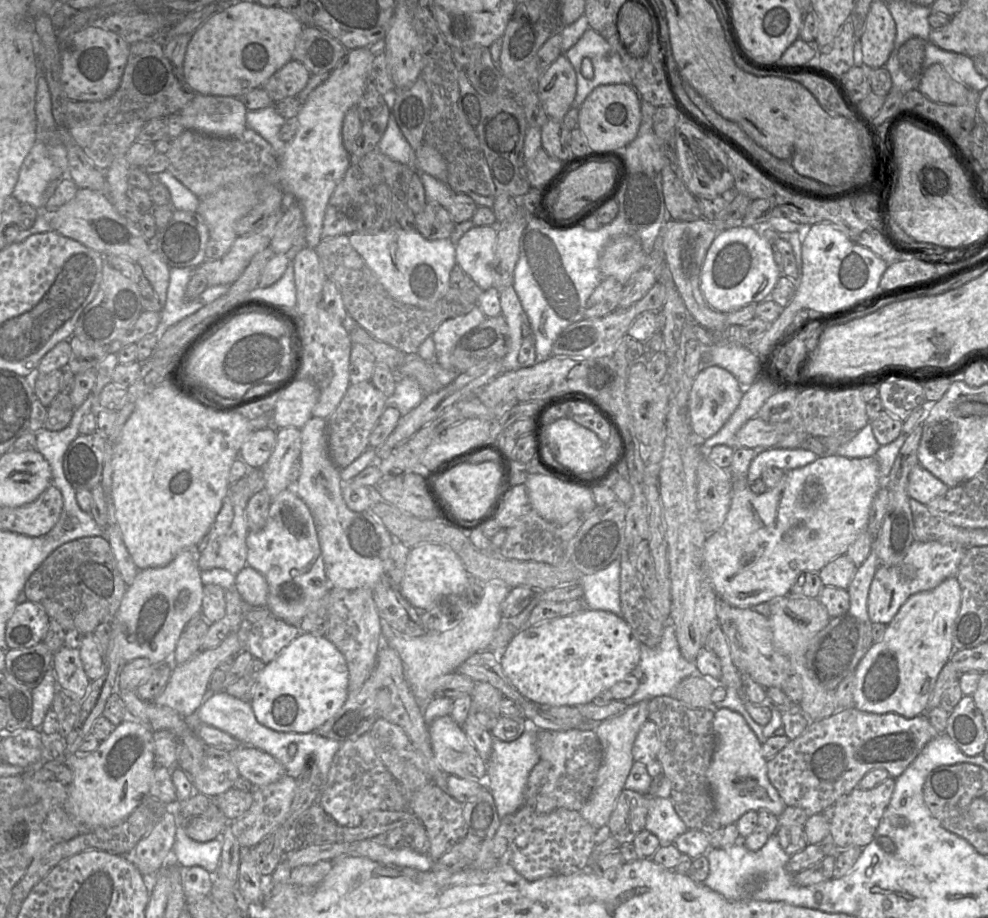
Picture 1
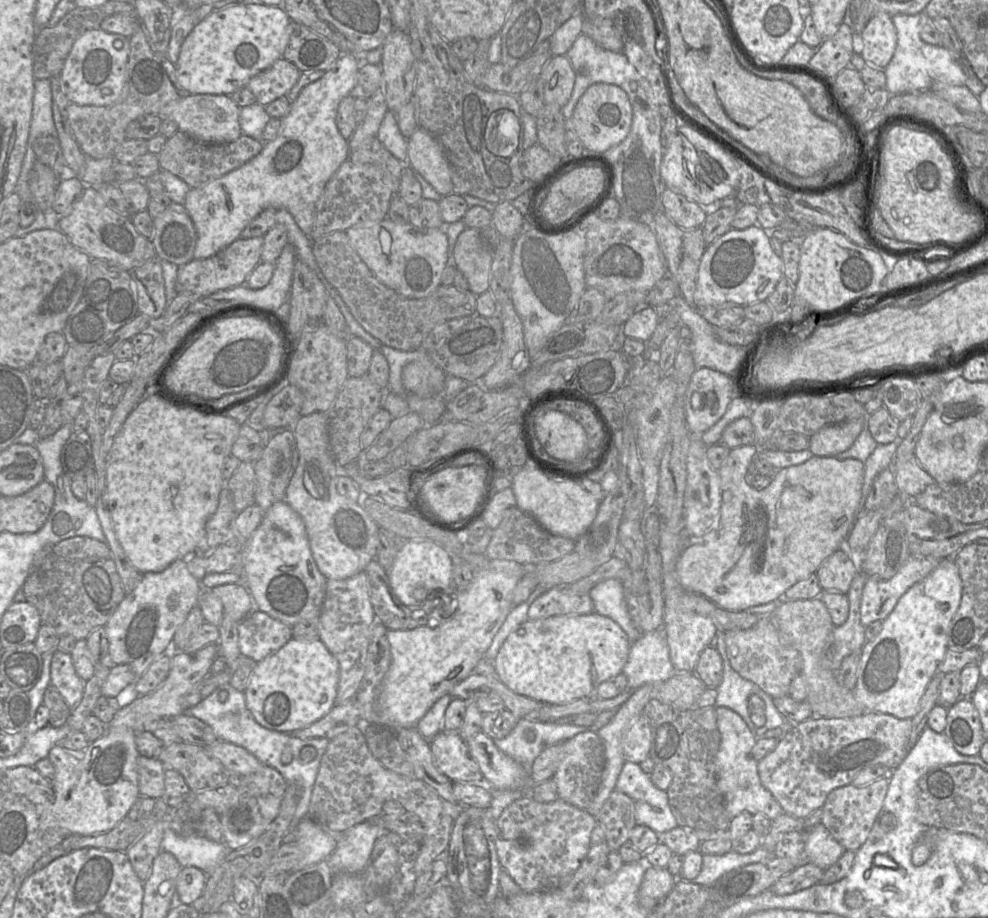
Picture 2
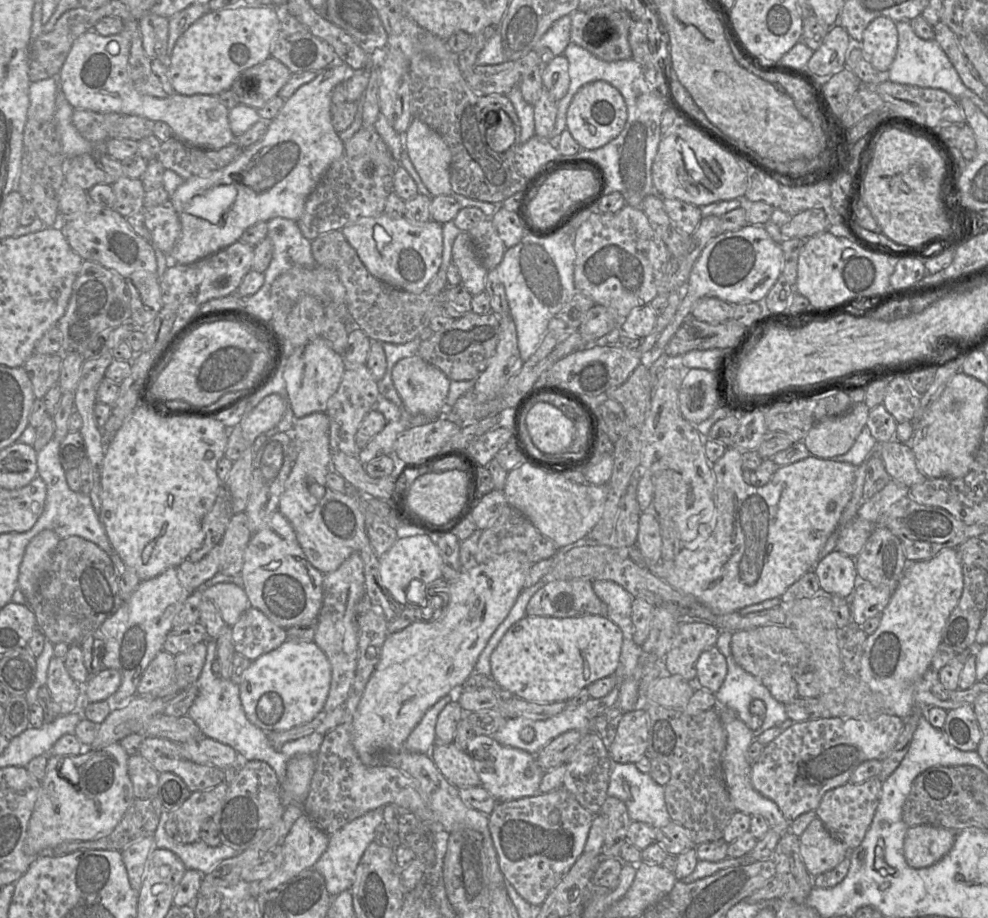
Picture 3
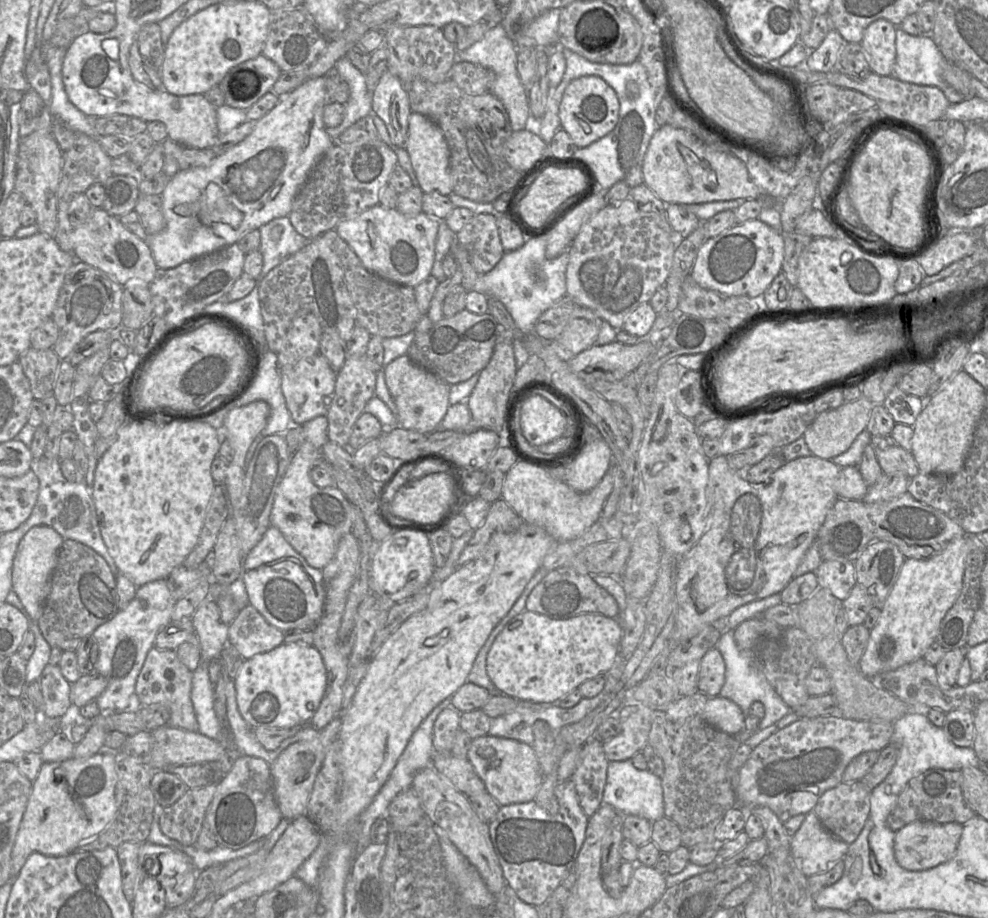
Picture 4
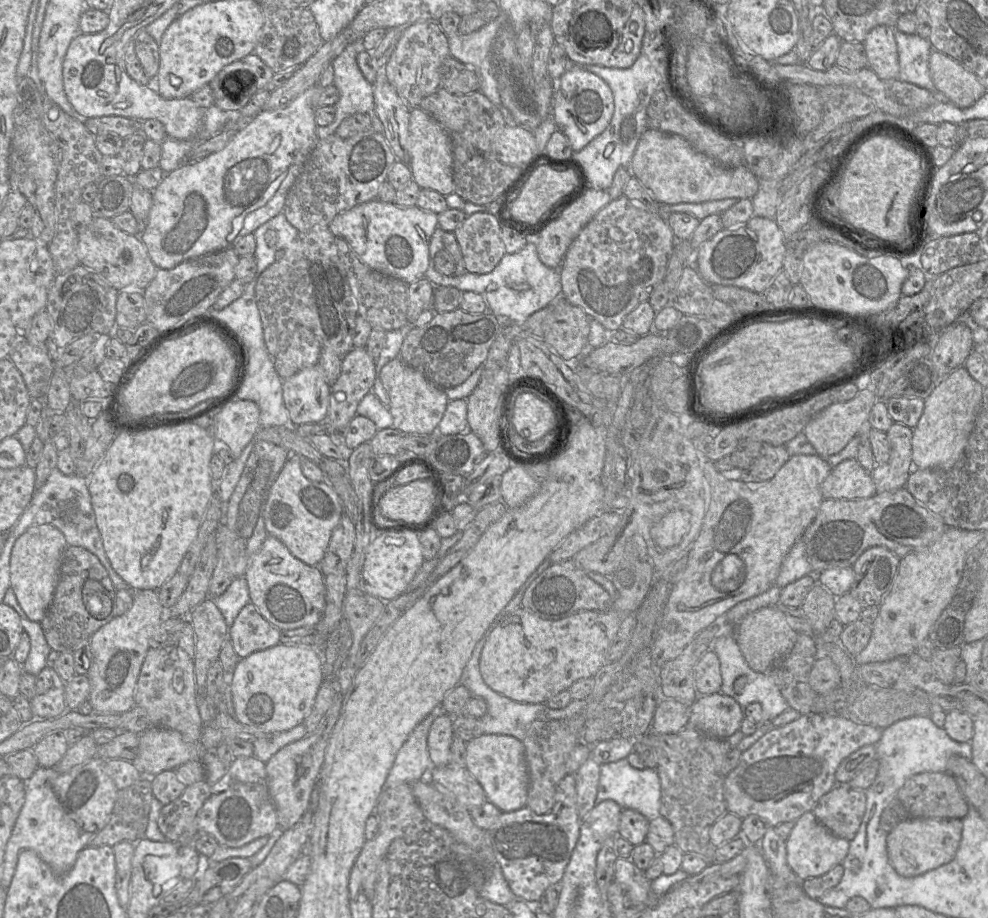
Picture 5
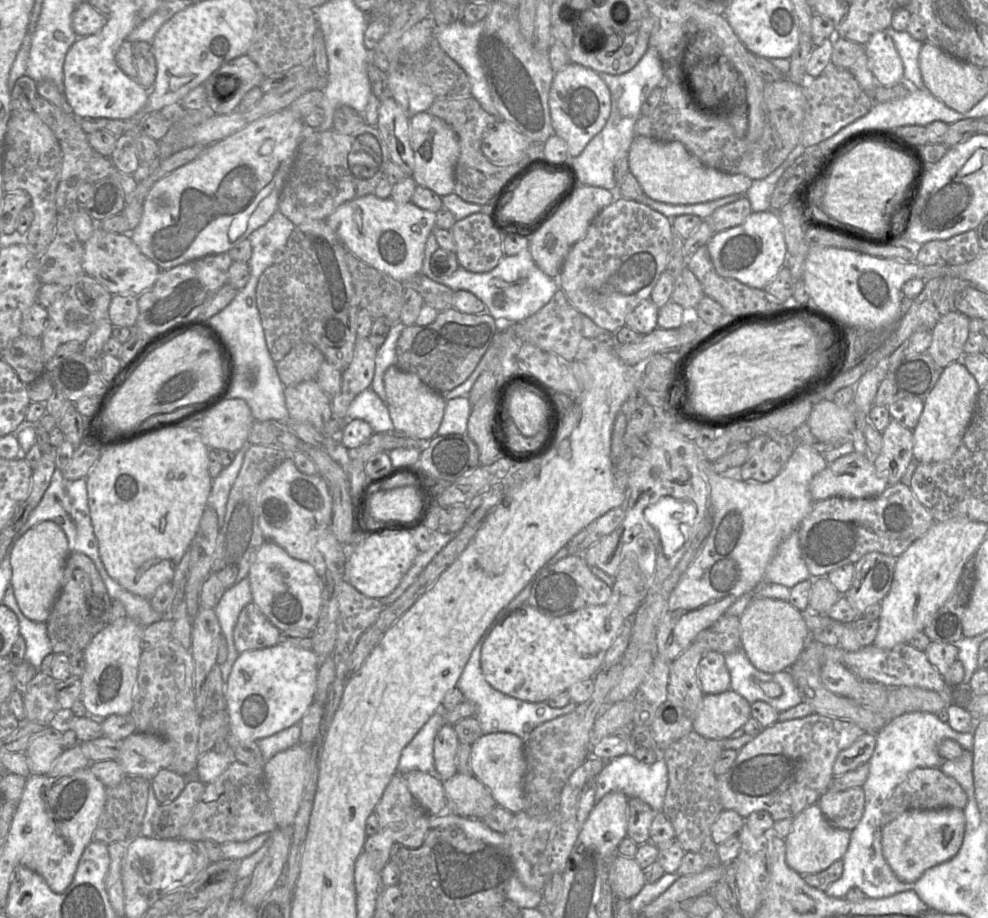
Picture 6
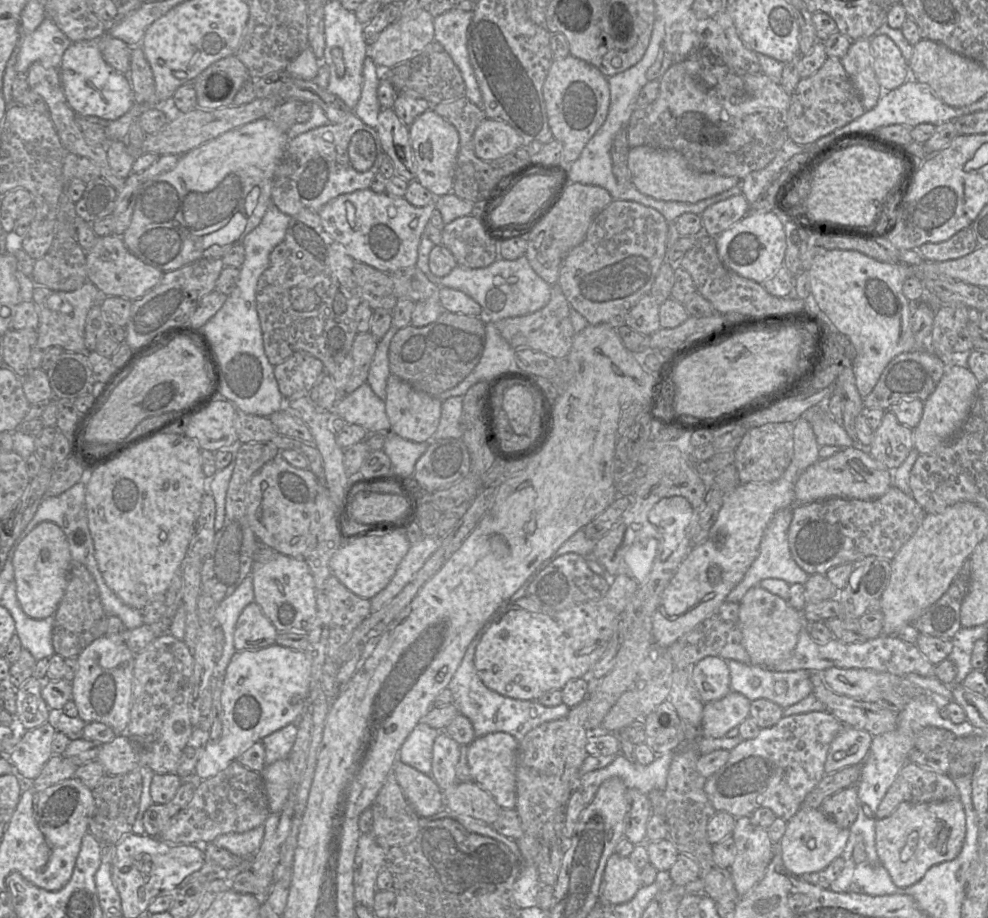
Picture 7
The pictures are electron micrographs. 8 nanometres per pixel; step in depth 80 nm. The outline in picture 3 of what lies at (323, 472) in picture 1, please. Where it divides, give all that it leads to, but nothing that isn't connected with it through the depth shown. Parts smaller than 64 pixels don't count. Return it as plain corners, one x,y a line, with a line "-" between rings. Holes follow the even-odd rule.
314,412
297,418
294,426
295,445
298,456
284,484
278,511
286,517
296,535
296,539
310,564
322,574
335,571
353,552
358,551
366,537
364,515
350,494
331,490
326,484
326,476
335,471
331,462
329,444
329,418
325,412

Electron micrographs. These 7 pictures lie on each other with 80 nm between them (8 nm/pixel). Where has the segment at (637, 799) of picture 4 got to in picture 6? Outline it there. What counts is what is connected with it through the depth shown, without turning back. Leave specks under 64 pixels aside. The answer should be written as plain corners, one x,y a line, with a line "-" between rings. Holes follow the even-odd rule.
626,753
605,763
603,769
595,776
595,803
599,802
607,793
619,791
628,798
638,797
646,802
655,812
662,811
666,790
668,787
668,770
661,755
652,764
644,764
633,755

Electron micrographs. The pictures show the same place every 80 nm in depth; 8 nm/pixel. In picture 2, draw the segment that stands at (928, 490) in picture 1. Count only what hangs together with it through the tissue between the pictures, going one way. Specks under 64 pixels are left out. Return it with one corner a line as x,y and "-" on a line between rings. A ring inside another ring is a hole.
912,456
906,462
893,461
891,467
894,471
898,491
903,496
915,497
924,491
927,486
937,483
922,468
915,456

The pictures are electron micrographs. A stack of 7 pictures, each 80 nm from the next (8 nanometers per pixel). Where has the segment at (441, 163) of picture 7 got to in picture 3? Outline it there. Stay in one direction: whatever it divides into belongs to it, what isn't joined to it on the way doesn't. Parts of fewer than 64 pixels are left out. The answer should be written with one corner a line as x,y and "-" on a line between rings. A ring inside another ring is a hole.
413,118
403,141
404,149
430,193
451,195
451,152
443,137
426,123

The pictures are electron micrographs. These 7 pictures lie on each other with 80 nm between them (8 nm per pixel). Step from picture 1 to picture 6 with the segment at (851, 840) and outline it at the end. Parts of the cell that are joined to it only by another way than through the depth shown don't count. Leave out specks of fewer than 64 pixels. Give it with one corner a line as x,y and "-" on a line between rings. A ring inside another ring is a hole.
862,787
844,791
827,789
816,803
830,824
852,831
864,813
865,795

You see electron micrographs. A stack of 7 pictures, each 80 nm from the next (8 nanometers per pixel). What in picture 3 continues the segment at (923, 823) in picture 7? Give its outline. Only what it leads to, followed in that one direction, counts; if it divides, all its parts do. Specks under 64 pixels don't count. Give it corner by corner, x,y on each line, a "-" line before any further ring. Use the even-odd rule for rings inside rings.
932,825
909,827
904,839
906,862
916,869
934,865
952,849
959,831

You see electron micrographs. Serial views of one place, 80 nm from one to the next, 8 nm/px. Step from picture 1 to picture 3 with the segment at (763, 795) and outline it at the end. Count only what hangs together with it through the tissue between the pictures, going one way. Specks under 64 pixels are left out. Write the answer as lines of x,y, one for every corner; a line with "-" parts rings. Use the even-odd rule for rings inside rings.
729,708
720,710
719,716
727,734
726,747
722,758
722,769
726,787
736,811
749,815
762,815
767,820
770,828
781,836
786,832
790,832
790,822
785,819
777,804
755,790
752,785
751,764
746,759
746,753
755,739
753,731
738,717
735,711

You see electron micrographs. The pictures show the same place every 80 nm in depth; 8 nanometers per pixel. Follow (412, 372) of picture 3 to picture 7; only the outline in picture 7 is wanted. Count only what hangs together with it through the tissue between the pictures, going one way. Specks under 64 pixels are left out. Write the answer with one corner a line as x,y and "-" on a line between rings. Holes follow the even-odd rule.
393,374
387,379
386,400
384,402
391,431
398,436
413,442
426,442
437,430
441,417
442,401
416,390

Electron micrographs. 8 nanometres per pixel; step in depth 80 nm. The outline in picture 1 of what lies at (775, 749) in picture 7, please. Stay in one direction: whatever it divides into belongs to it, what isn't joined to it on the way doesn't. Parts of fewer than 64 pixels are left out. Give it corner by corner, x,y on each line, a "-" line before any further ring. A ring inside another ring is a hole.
849,707
827,718
811,721
800,736
790,740
781,751
767,761
767,773
785,805
802,808
810,817
824,812
841,796
858,787
863,776
873,769
884,768
892,778
899,777
925,745
938,734
940,733
931,724
927,712
914,718
906,718
896,713
877,714

